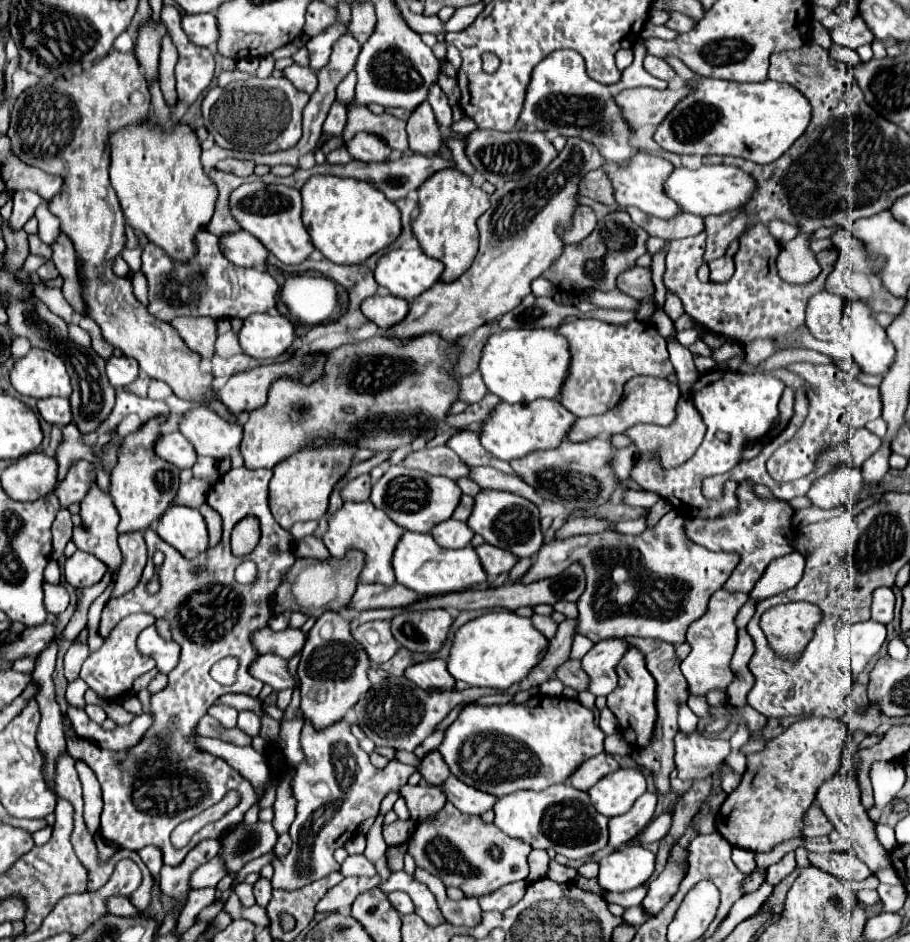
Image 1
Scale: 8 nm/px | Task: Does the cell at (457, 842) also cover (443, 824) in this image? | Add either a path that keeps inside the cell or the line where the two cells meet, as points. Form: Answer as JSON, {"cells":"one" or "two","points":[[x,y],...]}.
{"cells":"one","points":[[449,833]]}

